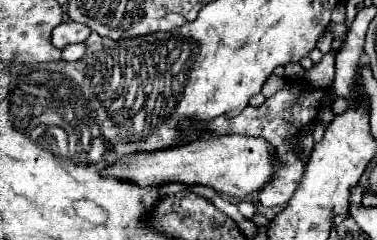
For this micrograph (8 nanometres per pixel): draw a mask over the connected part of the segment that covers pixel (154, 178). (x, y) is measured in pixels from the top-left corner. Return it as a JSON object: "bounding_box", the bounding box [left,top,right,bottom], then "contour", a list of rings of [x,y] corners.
{"bounding_box":[101,136,273,198],"contour":[[[225,136],[225,138],[201,138],[187,144],[175,144],[165,150],[155,152],[137,152],[119,158],[115,164],[101,170],[101,176],[113,176],[119,180],[127,180],[137,186],[161,186],[169,182],[179,184],[199,184],[217,190],[219,194],[229,194],[233,198],[245,198],[255,194],[269,182],[273,172],[271,168],[269,144],[263,138],[253,136]]]}

